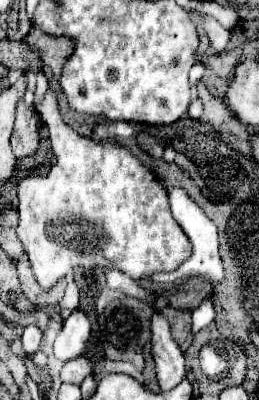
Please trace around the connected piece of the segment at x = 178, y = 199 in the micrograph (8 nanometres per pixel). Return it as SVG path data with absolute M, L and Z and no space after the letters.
M172 188L170 194L170 204L172 204L172 214L174 220L180 224L180 228L184 230L184 234L188 236L190 244L192 244L192 256L188 258L188 262L184 262L184 266L180 266L178 270L170 273L158 273L158 276L148 277L153 283L176 282L178 278L186 278L186 276L200 276L204 278L212 288L218 286L224 280L224 268L222 268L222 260L218 254L218 228L214 226L214 222L206 216L206 212L198 206L198 202L194 202L184 188Z

